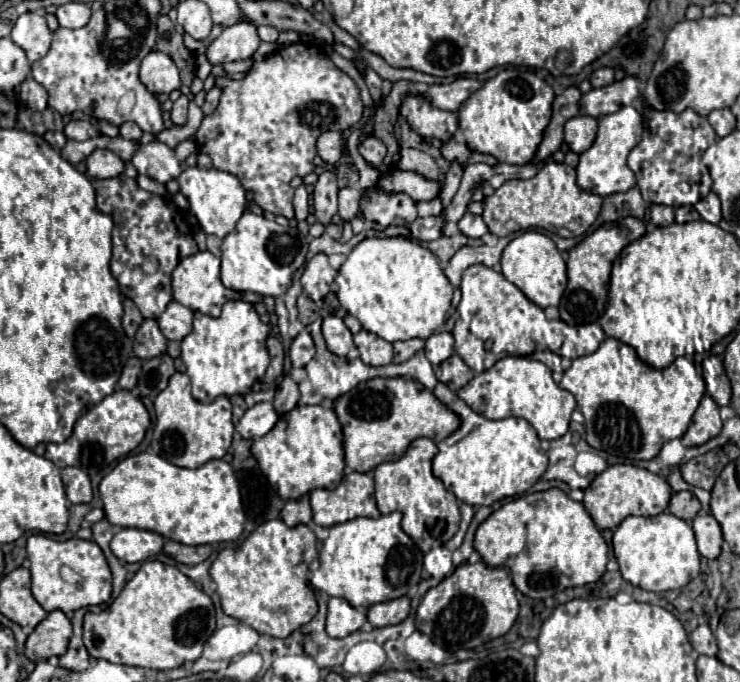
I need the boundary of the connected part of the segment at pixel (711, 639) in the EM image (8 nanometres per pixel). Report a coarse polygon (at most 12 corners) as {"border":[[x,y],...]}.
{"border":[[707,624],[697,626],[689,640],[705,656],[717,654],[717,642]]}

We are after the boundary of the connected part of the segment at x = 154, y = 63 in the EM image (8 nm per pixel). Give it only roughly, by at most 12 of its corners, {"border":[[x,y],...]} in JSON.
{"border":[[163,52],[141,62],[141,82],[153,94],[181,86],[179,70]]}

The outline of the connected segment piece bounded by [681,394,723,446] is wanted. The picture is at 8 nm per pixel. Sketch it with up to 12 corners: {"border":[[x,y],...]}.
{"border":[[703,396],[683,446],[699,446],[721,432],[719,406]]}

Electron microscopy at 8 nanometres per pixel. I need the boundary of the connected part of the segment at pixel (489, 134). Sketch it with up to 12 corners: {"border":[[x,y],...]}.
{"border":[[503,70],[461,104],[469,150],[527,164],[553,88]]}

